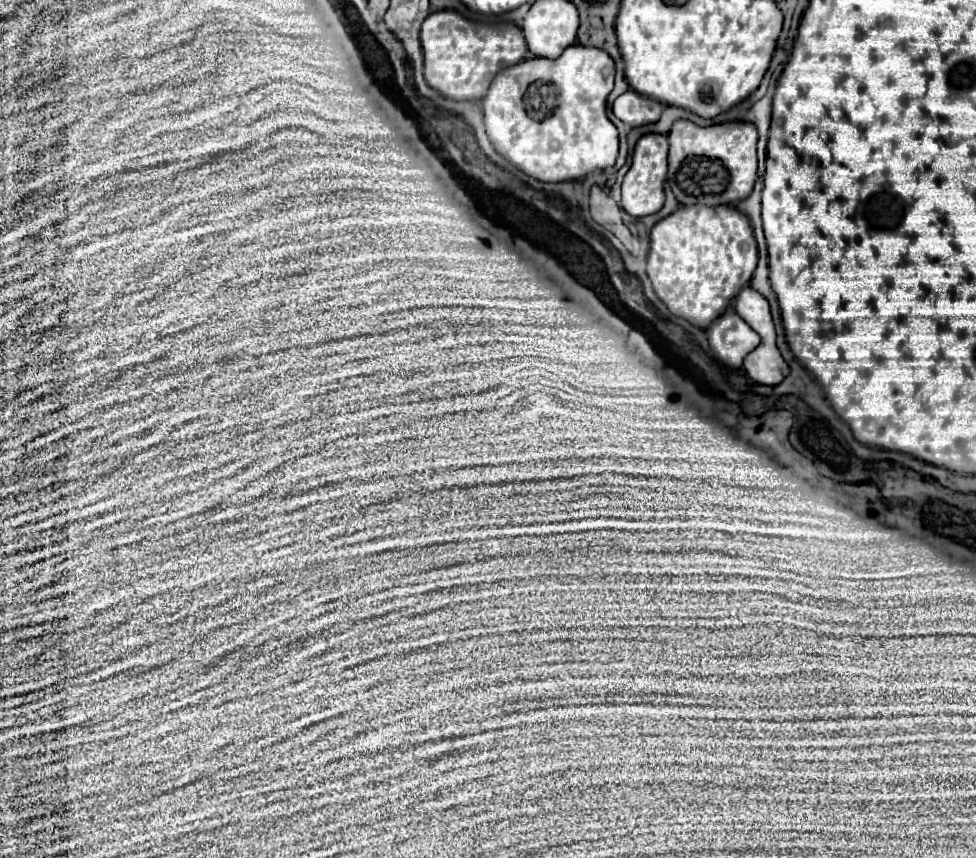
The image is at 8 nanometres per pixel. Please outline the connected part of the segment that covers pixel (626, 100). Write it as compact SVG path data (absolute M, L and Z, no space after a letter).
M628 89L626 93L622 93L614 105L612 105L612 113L626 125L630 127L640 127L640 125L648 125L648 123L656 123L662 115L662 103L642 97L640 93Z

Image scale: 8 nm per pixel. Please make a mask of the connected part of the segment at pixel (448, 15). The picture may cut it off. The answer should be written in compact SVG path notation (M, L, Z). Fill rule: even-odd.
M436 11L430 13L426 17L426 21L422 23L422 31L420 31L420 39L422 39L422 51L424 51L424 75L426 75L426 83L436 89L438 93L442 93L448 99L454 101L478 101L486 95L494 75L508 65L516 65L526 57L526 39L520 31L520 27L516 27L514 23L496 23L496 25L486 25L486 23L476 23L476 21L468 21L464 19L460 13L456 11Z

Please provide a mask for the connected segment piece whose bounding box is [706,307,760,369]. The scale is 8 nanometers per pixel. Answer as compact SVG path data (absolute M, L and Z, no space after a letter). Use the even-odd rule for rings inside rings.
M732 307L726 309L726 313L718 317L706 333L716 359L734 369L742 367L744 357L760 343L758 333Z

